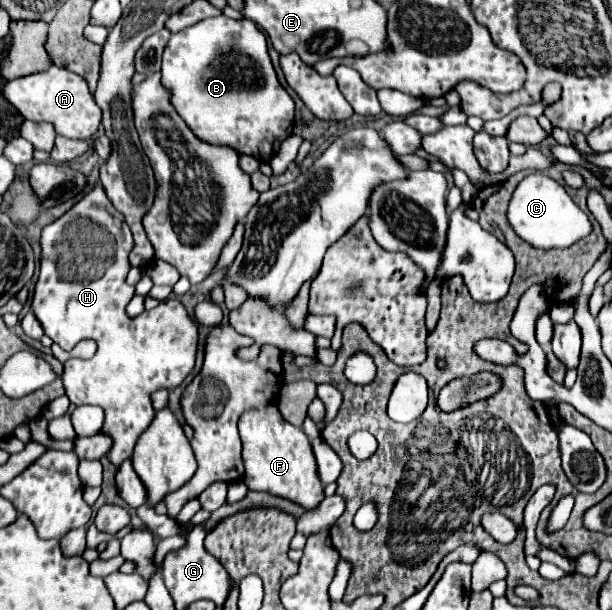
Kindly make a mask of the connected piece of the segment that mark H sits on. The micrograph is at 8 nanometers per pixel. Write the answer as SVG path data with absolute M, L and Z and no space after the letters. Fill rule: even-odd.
M96 185L82 201L78 201L68 213L56 219L42 231L42 259L40 277L34 289L32 311L44 327L44 333L58 343L64 351L72 351L78 341L94 339L98 351L92 359L68 359L64 363L64 387L66 395L74 405L98 405L106 411L106 421L102 433L114 439L108 459L120 465L124 459L132 457L132 449L138 437L154 419L154 409L150 405L150 393L158 389L176 389L194 369L198 353L198 323L188 315L186 307L170 297L158 307L145 310L136 317L126 315L126 305L134 295L134 289L126 285L126 273L130 271L128 253L132 251L132 233L124 217L116 221L108 211L96 207L96 203L110 203L102 185Z

